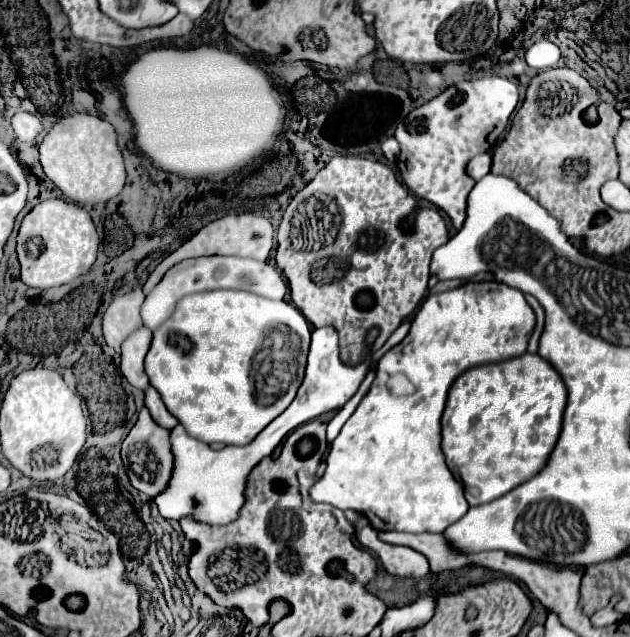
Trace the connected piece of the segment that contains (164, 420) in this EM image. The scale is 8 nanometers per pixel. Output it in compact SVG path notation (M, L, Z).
M148 387L148 389L144 391L144 405L148 407L152 419L154 419L160 427L172 429L172 427L178 425L178 419L168 413L168 409L164 407L164 403L162 403L162 399L160 399L160 395L158 395L158 391L156 391L154 387Z

